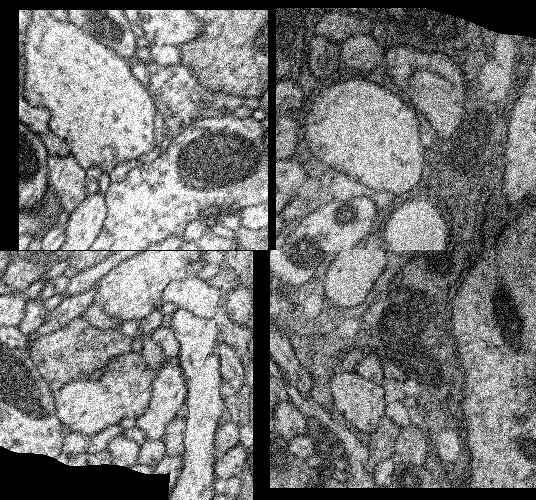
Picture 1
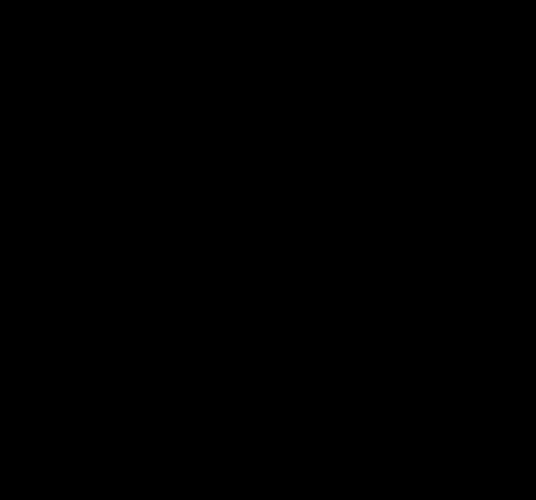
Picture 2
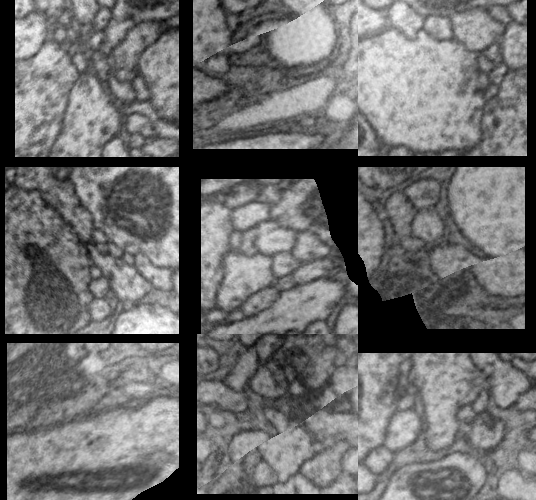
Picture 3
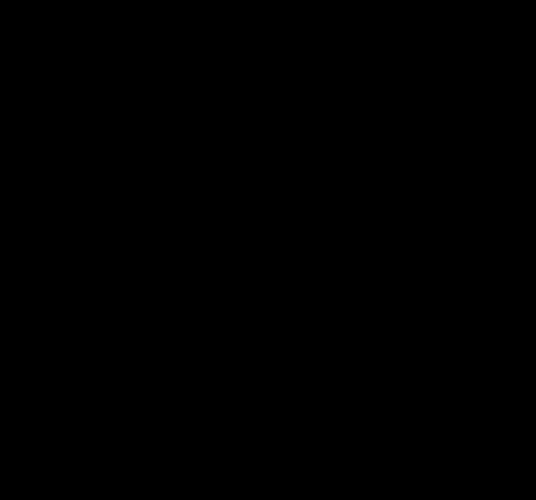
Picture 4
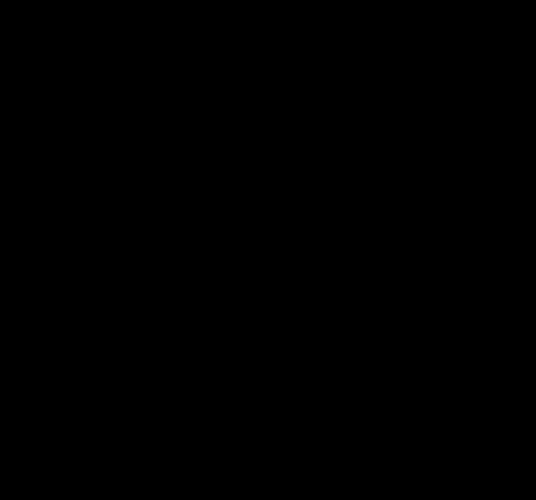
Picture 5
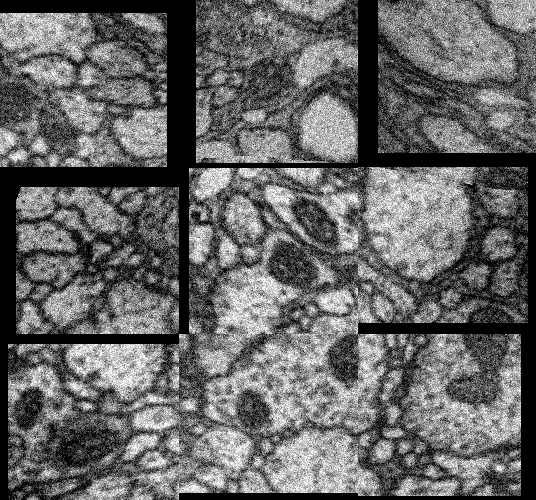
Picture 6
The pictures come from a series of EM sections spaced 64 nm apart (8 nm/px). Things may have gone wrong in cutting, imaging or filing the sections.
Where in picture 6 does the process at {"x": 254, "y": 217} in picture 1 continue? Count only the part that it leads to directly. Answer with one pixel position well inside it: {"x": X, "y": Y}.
{"x": 337, "y": 301}

